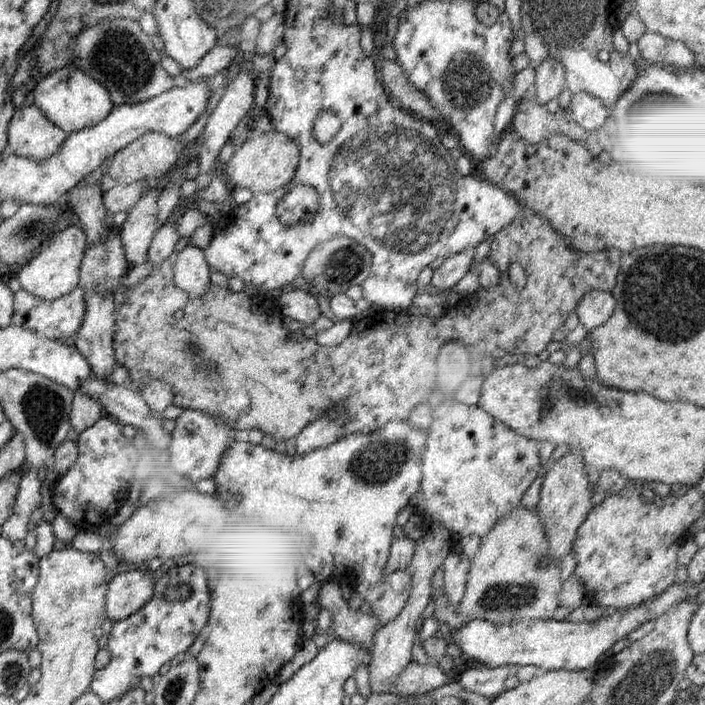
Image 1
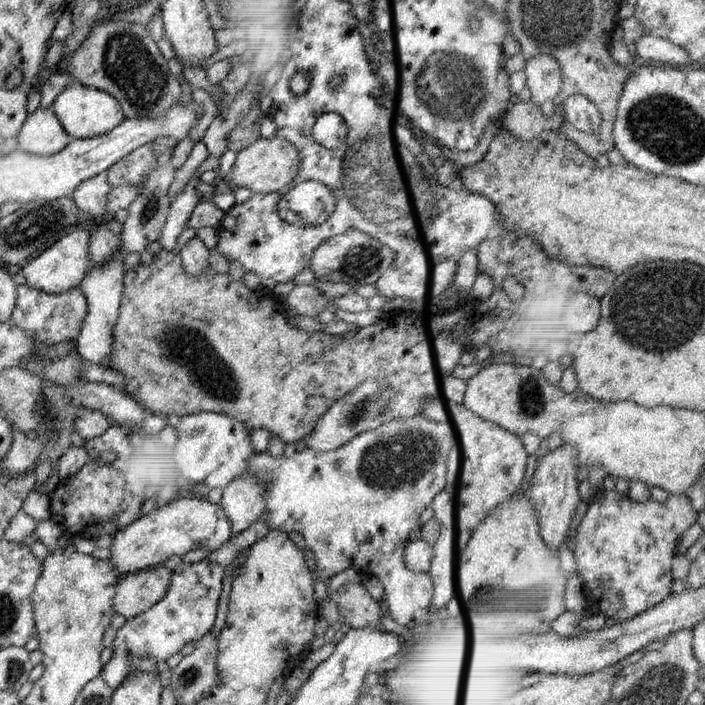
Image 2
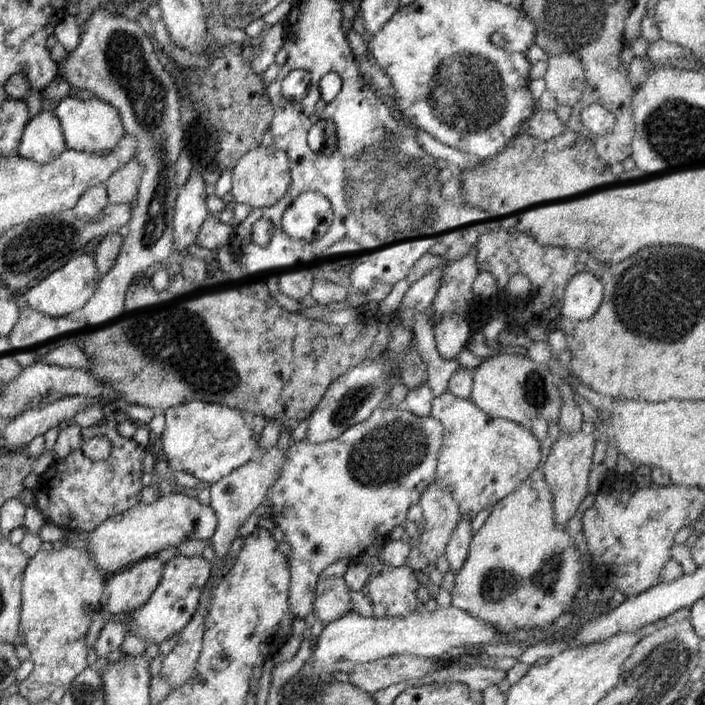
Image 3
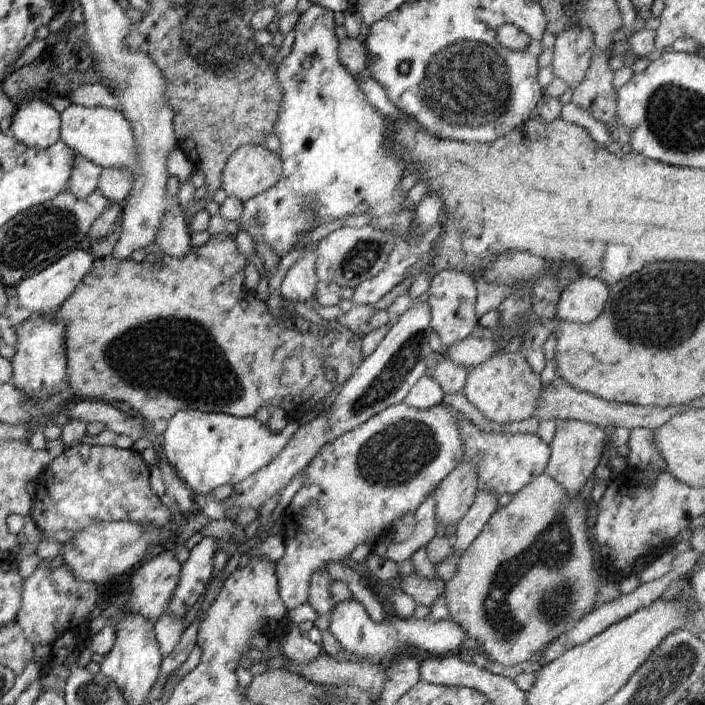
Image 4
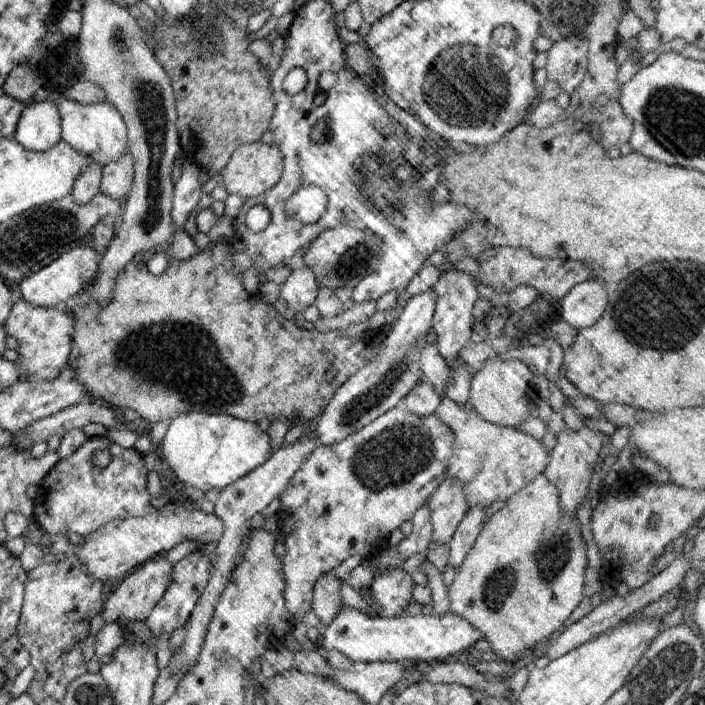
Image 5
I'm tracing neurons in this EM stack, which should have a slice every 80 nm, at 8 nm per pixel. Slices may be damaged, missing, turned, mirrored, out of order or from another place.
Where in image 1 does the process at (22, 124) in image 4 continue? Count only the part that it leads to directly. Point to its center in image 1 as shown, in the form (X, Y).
(31, 134)

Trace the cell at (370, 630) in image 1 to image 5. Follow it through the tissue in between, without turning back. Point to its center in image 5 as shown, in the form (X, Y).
(327, 604)

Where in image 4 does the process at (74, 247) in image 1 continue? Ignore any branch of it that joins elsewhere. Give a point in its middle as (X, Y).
(44, 293)

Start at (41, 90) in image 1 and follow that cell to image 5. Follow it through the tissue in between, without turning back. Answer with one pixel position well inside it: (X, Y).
(97, 131)

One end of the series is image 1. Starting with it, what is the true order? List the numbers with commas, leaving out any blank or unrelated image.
1, 2, 3, 5, 4

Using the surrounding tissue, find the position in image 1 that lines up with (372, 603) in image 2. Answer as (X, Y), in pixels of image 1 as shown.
(352, 606)

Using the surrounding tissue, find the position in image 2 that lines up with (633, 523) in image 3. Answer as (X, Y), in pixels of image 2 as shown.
(628, 536)

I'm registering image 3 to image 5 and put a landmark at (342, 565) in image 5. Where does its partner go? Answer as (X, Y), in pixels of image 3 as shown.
(340, 560)

